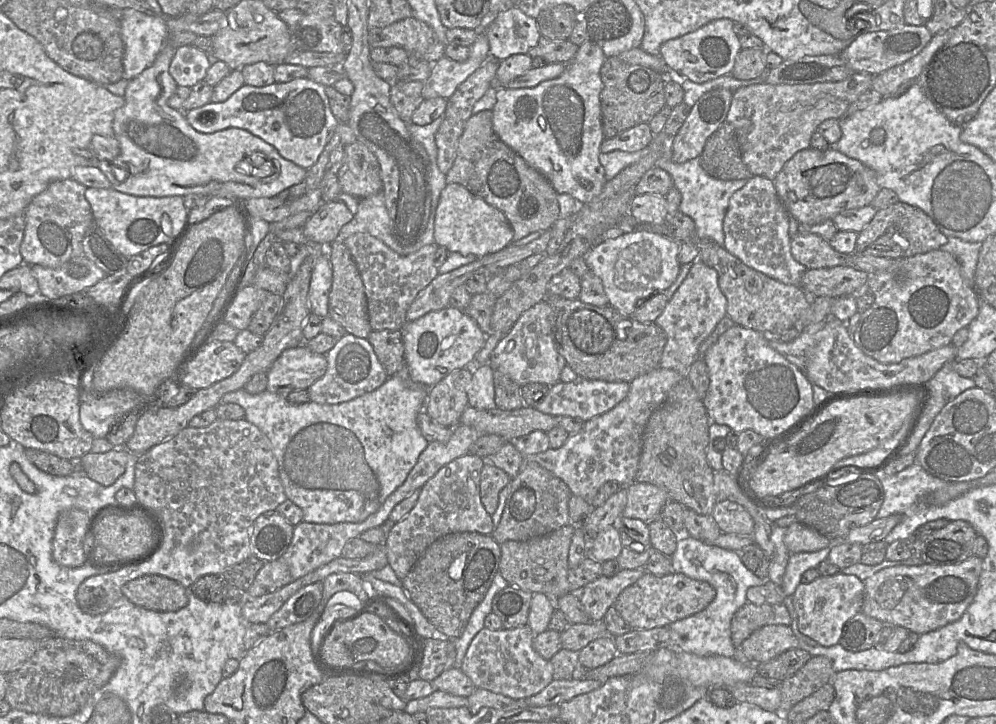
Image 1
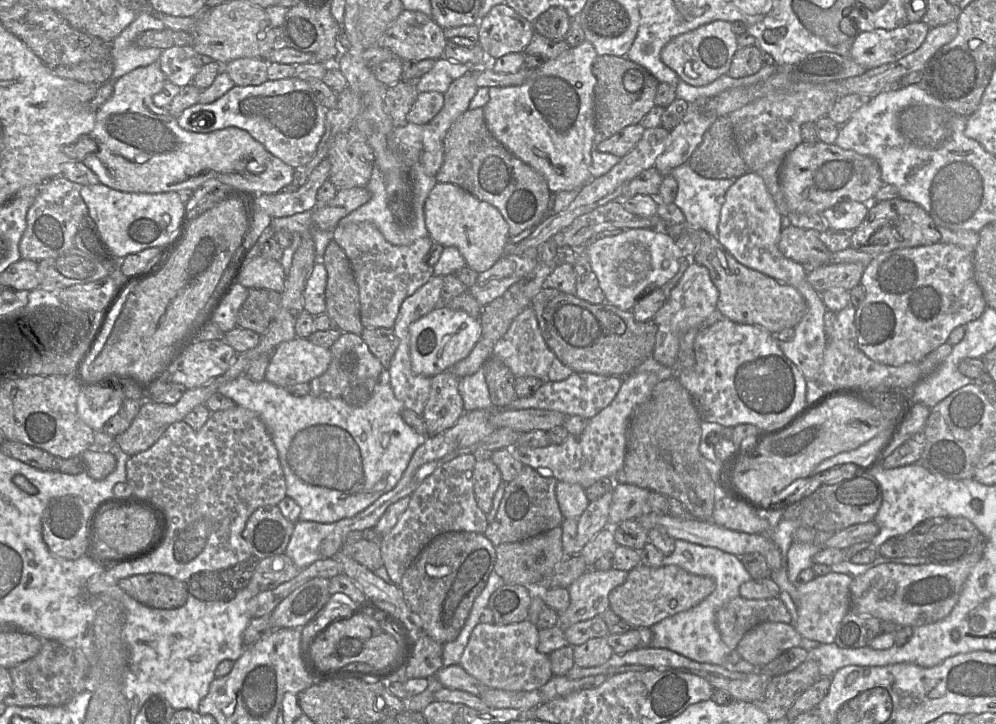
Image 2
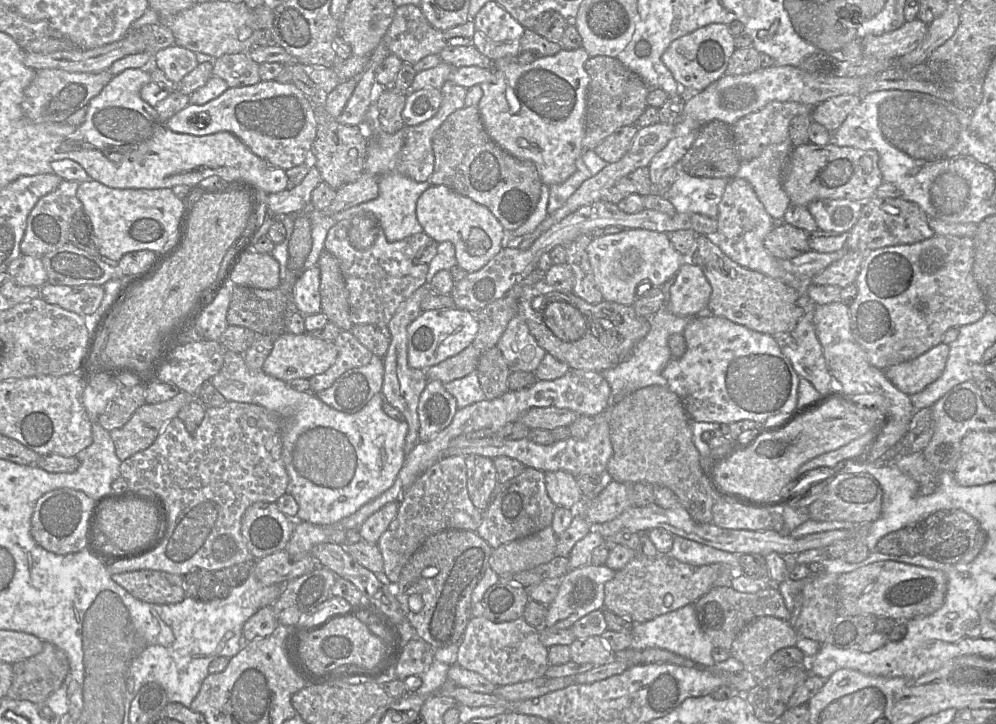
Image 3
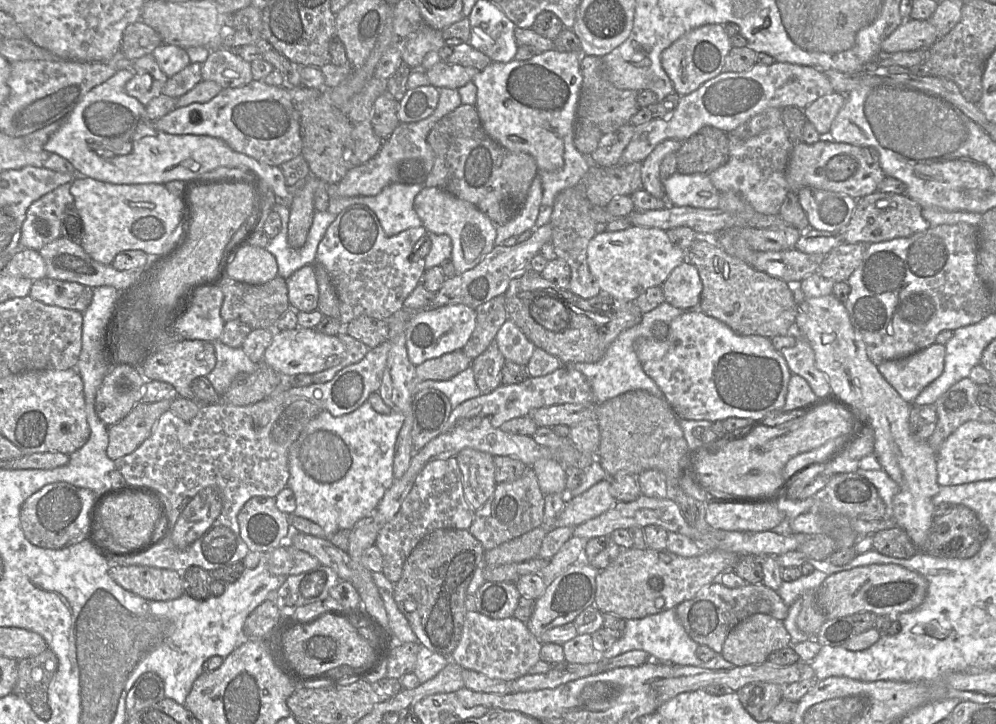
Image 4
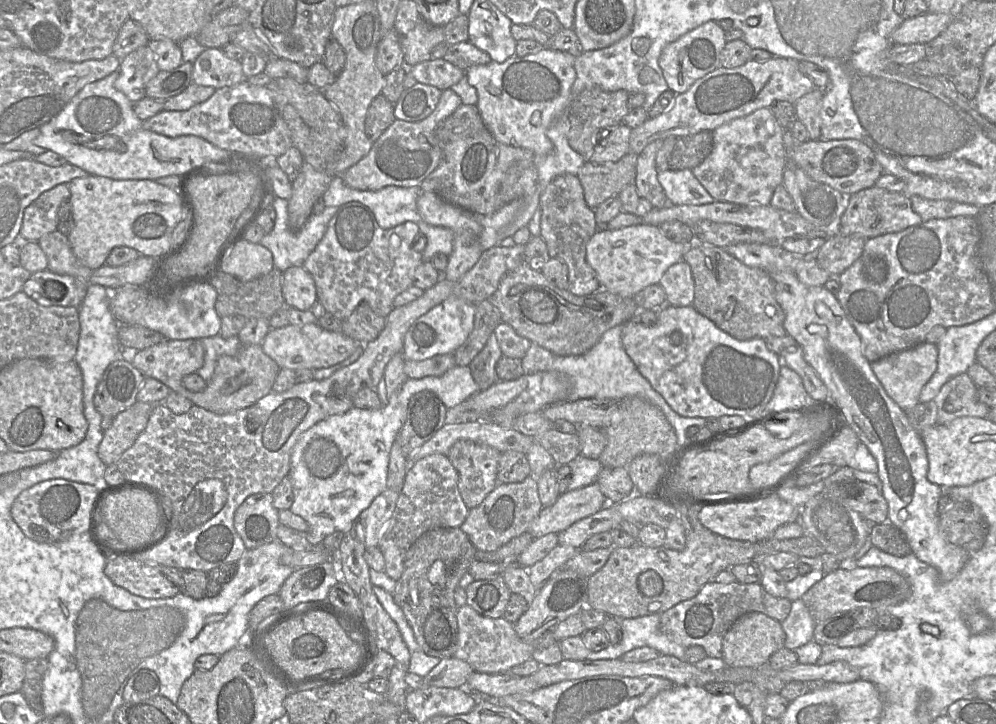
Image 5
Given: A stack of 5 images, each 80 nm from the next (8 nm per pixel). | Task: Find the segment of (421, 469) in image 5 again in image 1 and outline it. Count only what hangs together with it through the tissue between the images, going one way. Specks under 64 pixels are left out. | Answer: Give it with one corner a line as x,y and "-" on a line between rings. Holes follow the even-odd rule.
468,453
443,466
421,488
418,501
409,514
389,530
384,547
388,565
400,580
409,574
426,549
439,538
462,532
478,532
483,535
493,533
492,516
486,511
480,497
480,477
484,464
485,459

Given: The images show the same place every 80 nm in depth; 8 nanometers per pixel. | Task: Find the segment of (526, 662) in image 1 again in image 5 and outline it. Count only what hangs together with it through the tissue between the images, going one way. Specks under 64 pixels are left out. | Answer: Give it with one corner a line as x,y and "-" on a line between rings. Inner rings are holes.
464,605
457,610
457,625
458,643
454,657
467,662
475,672
504,674
533,656
533,644
524,642
515,632
514,624
503,617
484,617
473,608

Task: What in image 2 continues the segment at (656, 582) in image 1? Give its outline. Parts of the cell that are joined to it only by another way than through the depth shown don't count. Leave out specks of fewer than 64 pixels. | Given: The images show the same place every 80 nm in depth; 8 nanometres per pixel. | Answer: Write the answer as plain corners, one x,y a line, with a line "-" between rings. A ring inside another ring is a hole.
665,563
659,567
640,564
628,572
623,584
609,593
609,608
634,628
650,628
664,618
696,606
714,589
712,578
692,574
675,564

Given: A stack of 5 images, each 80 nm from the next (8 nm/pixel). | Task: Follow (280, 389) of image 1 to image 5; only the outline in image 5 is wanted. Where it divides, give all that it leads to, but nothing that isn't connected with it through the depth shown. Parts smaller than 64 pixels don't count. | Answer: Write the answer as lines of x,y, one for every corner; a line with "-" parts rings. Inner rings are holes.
315,322
305,325
289,324
282,328
270,329
261,346
264,353
272,358
280,368
314,371
342,362
351,356
360,344
343,332
328,331

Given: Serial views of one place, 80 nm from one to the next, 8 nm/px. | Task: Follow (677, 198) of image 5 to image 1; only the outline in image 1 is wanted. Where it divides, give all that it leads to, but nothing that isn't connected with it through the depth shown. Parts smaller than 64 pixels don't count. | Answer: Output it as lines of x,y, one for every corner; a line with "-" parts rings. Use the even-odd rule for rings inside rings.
666,143
666,152
655,162
659,167
668,172
674,187
680,192
681,203
679,210
691,217
696,225
697,239
710,239
724,246
723,221
729,206
731,196
747,183
746,179
721,180
709,175
701,166
699,157
684,163
676,163
671,159
671,144

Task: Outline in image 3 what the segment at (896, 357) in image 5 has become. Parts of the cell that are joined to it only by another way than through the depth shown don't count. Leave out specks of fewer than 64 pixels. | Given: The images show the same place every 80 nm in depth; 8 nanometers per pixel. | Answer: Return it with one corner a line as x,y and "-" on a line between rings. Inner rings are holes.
940,343
922,355
884,369
886,377
903,393
912,396
943,373
950,347

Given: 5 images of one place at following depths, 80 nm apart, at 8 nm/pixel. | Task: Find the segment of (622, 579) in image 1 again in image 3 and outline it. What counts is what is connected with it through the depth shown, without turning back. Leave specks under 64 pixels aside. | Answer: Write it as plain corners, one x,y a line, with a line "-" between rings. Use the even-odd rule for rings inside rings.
591,562
585,566
569,570
558,582
558,593
547,606
546,628
571,628
575,622
595,610
603,610
604,587
614,575
614,570
605,565
597,566

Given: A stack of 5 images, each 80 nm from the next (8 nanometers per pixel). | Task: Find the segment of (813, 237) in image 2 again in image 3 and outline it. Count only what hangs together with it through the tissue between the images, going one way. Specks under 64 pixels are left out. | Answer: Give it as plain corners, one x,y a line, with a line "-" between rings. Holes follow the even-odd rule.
776,221
764,240
764,246
777,259
791,259
811,250
809,234
785,222

